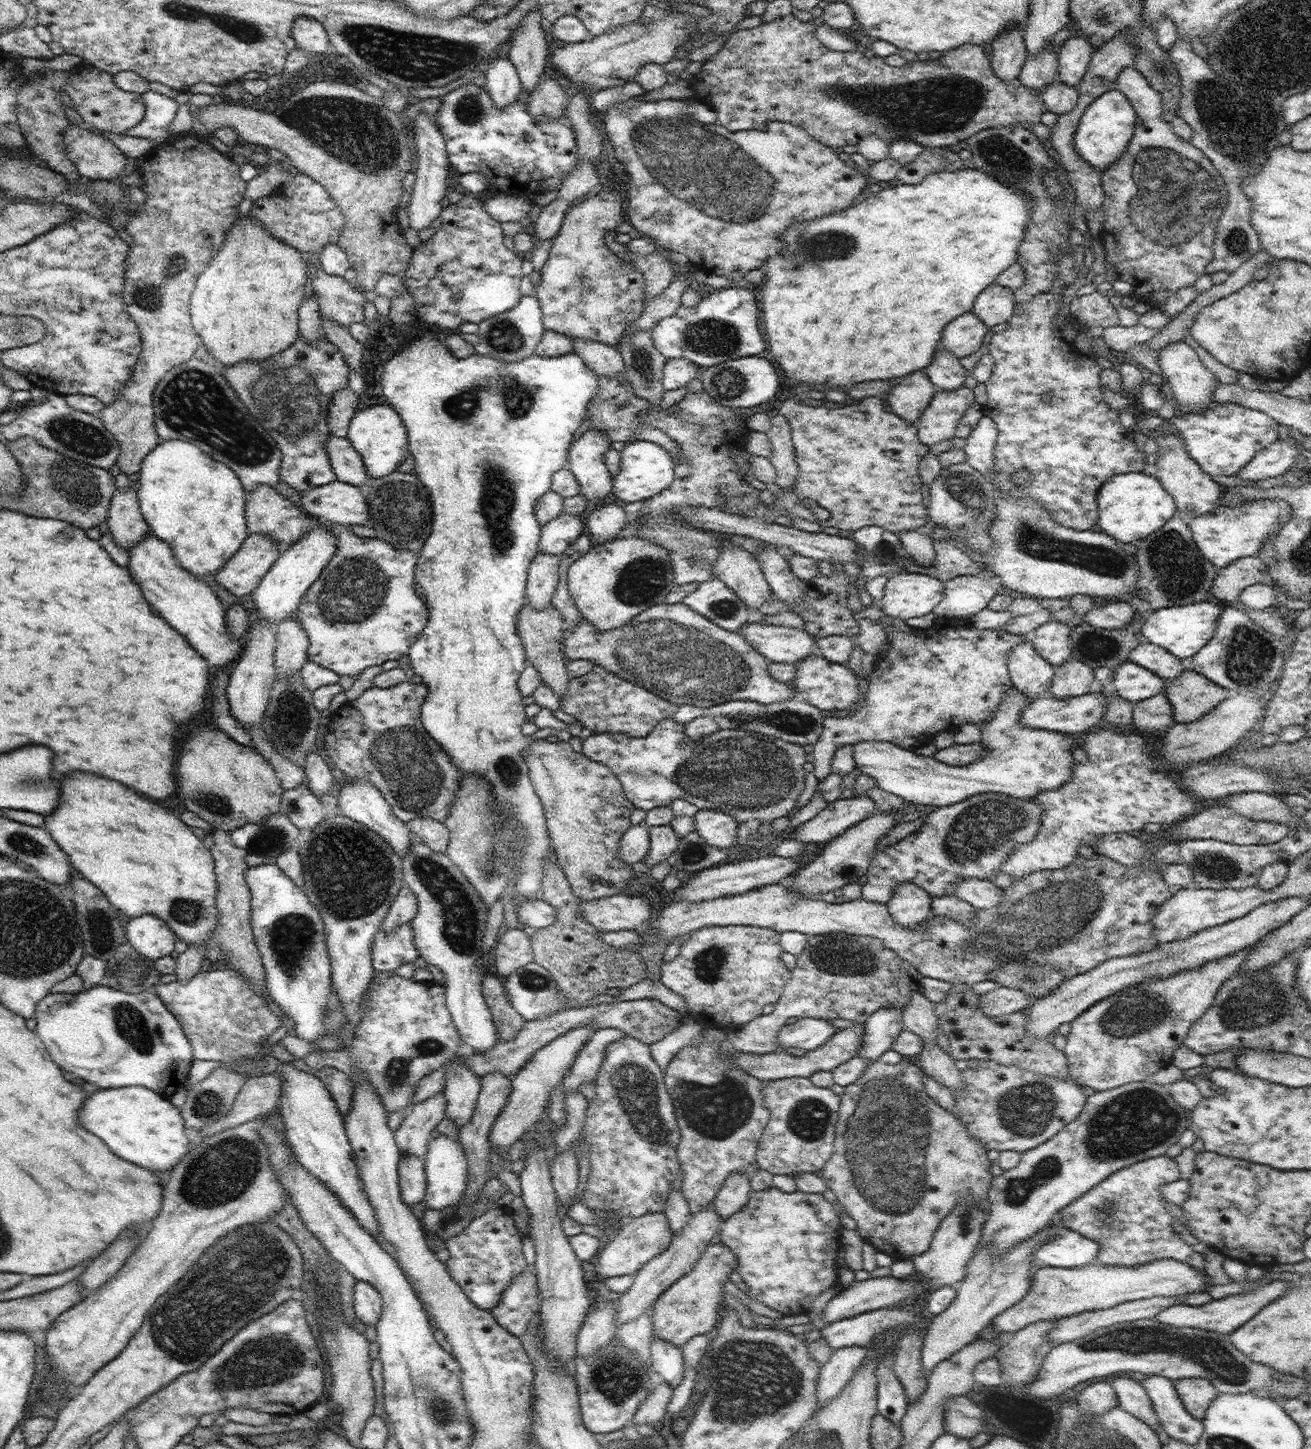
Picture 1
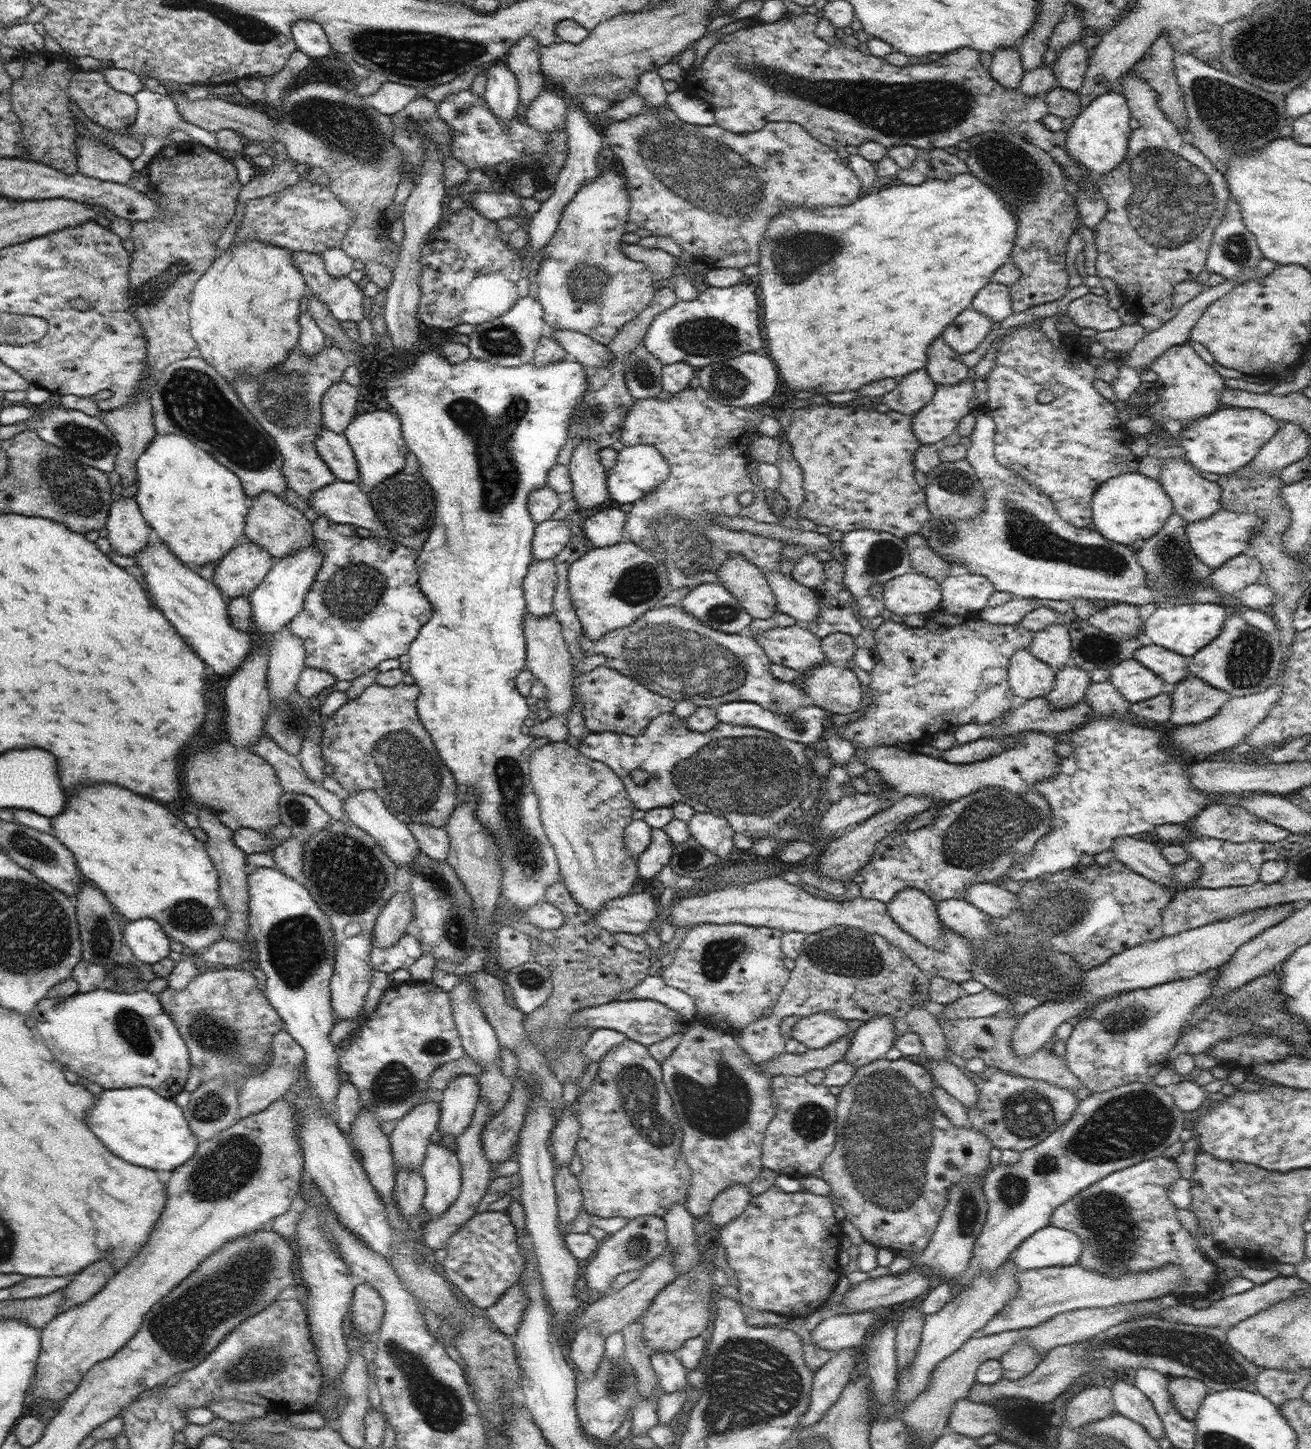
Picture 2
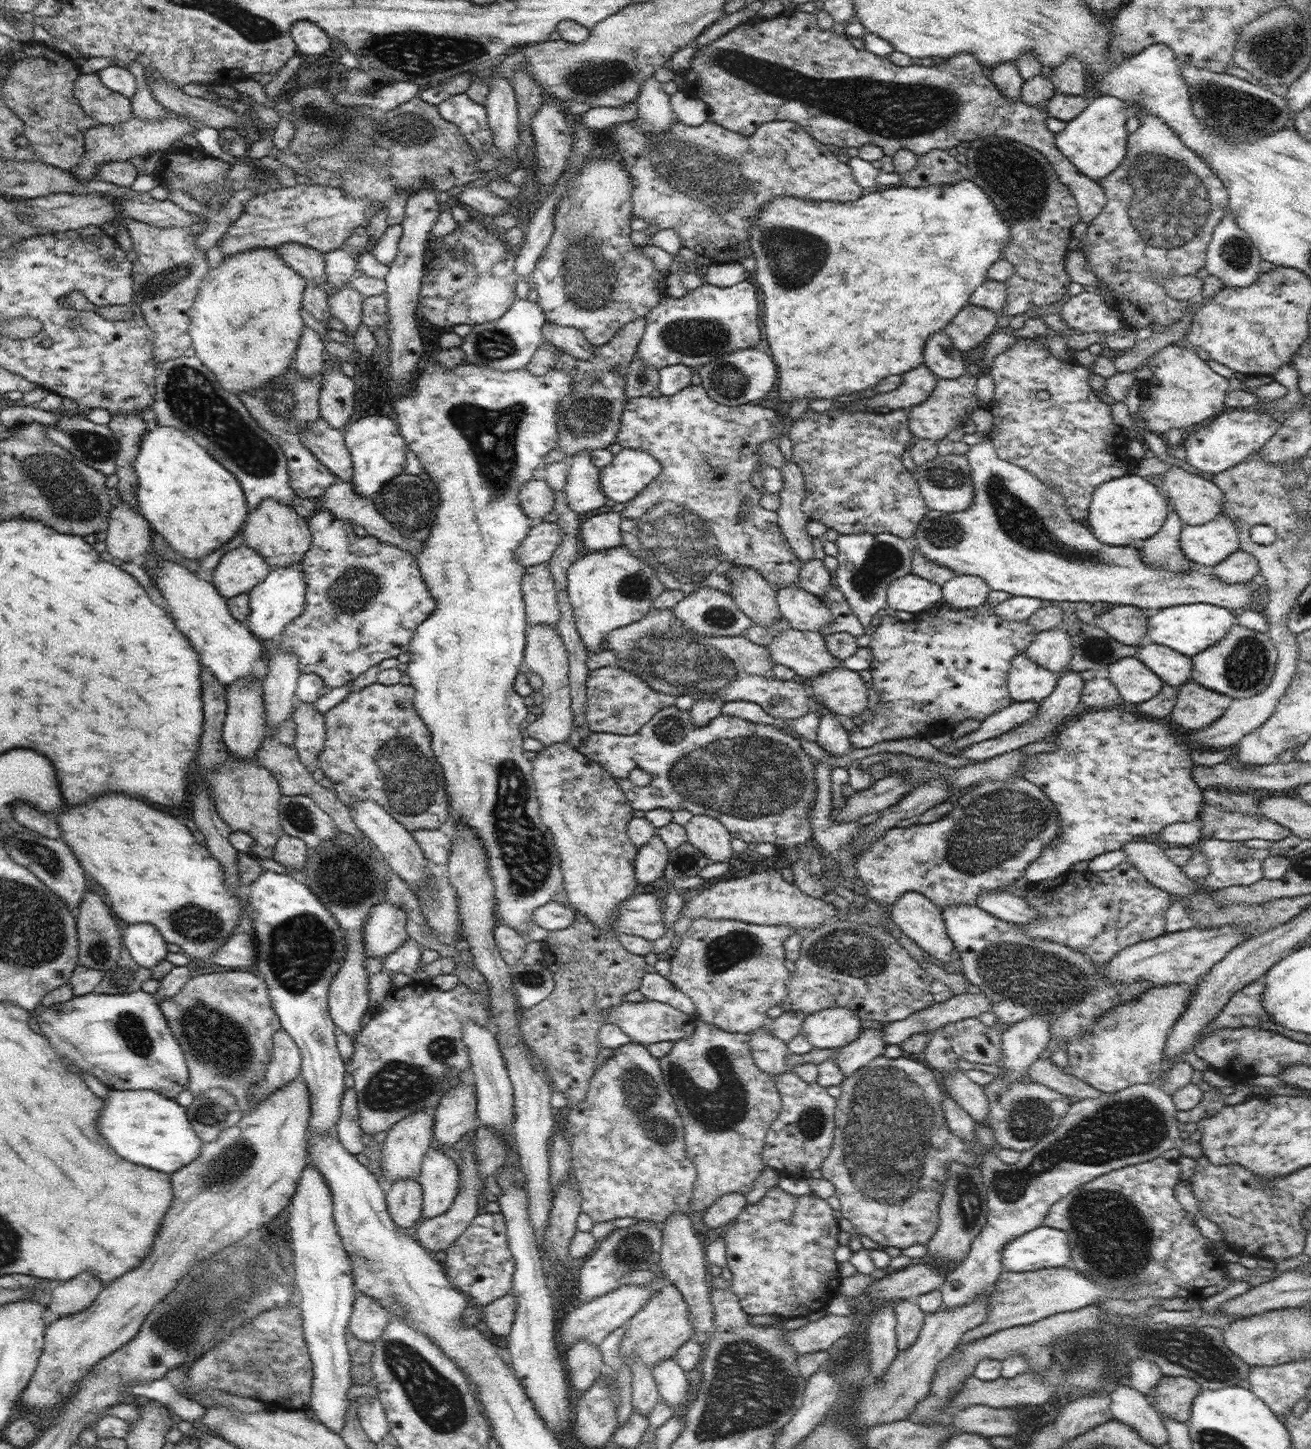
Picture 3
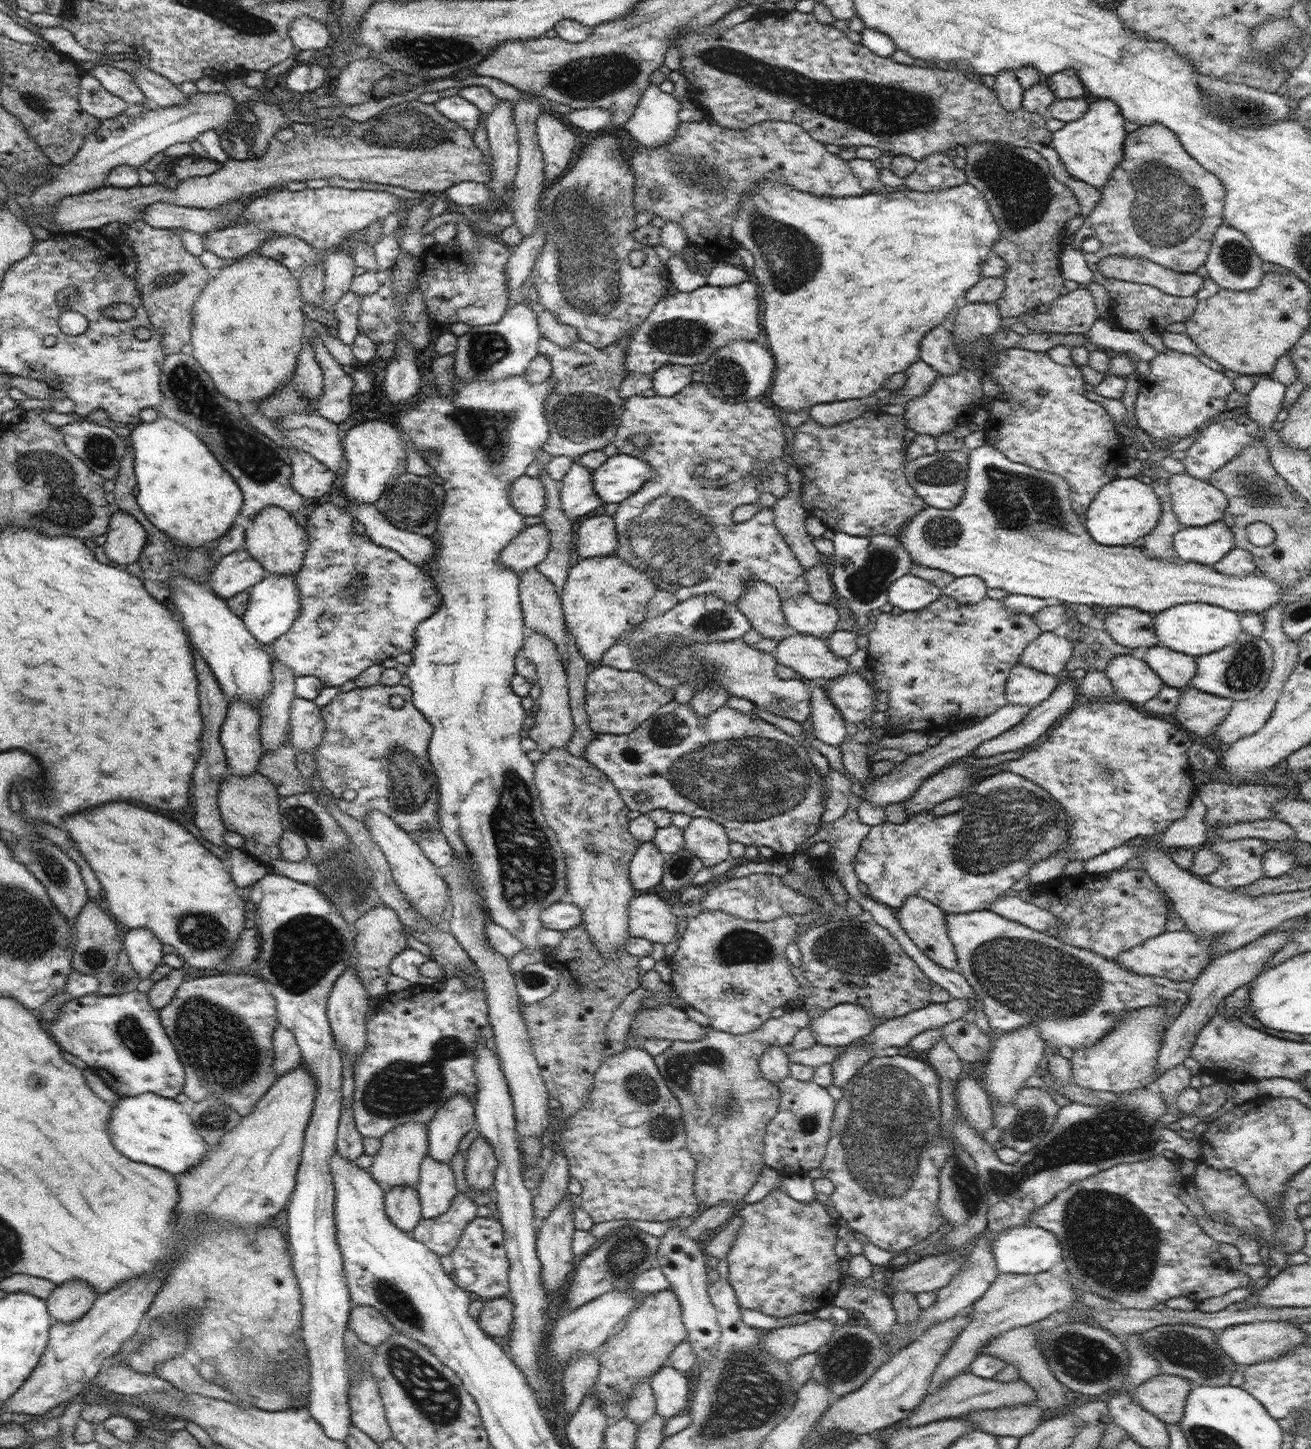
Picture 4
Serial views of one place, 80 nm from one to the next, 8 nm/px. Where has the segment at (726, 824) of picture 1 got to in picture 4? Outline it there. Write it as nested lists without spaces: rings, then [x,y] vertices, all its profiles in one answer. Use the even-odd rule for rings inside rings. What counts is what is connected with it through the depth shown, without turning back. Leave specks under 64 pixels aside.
[[[692,817],[683,830],[685,848],[707,866],[720,864],[730,854],[731,840],[726,829],[711,818]]]

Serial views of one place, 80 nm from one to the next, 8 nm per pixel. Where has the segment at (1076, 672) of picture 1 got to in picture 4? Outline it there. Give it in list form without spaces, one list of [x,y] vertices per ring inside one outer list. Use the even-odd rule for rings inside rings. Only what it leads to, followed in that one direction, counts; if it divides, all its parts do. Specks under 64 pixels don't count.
[[[1067,680],[1058,683],[1058,686],[1052,692],[1047,700],[1044,700],[1040,706],[1029,709],[1029,713],[1018,723],[1016,726],[1005,730],[1002,734],[981,742],[972,752],[971,755],[977,756],[977,758],[988,758],[988,756],[994,756],[995,754],[1002,754],[1004,752],[1014,752],[1023,749],[1024,746],[1033,745],[1034,740],[1038,740],[1040,736],[1044,736],[1046,732],[1050,732],[1057,720],[1062,719],[1074,706],[1076,701],[1076,690],[1079,686],[1077,680]]]

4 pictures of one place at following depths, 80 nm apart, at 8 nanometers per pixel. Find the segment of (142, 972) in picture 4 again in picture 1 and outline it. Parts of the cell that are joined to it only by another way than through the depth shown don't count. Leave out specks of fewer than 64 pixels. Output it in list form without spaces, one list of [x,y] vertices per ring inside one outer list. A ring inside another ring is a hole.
[[[144,914],[123,923],[127,941],[146,959],[155,962],[174,950],[174,943],[178,938],[160,918]]]

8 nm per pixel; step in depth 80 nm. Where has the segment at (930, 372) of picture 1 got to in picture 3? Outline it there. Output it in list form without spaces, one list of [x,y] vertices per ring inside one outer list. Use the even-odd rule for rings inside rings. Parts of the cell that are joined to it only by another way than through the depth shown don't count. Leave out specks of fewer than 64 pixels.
[[[944,329],[928,338],[923,352],[924,364],[937,376],[948,380],[966,372],[965,354],[958,350]]]

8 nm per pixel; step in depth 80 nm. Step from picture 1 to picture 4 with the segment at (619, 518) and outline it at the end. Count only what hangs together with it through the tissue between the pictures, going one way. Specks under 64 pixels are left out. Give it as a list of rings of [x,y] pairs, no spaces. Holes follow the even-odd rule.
[[[606,513],[577,523],[575,534],[576,554],[582,560],[598,556],[612,556],[618,547],[615,518]]]

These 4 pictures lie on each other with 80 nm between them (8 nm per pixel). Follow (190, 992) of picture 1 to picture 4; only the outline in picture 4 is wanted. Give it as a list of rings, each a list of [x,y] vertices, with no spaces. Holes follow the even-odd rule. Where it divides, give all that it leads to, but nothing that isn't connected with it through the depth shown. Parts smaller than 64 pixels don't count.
[[[220,974],[198,977],[180,984],[174,998],[159,1010],[159,1015],[166,1035],[174,1043],[185,1068],[184,1094],[194,1102],[214,1095],[229,1104],[241,1117],[252,1113],[256,1103],[276,1082],[273,1034],[279,1016],[275,1004],[276,999],[272,996],[268,982],[258,975]]]

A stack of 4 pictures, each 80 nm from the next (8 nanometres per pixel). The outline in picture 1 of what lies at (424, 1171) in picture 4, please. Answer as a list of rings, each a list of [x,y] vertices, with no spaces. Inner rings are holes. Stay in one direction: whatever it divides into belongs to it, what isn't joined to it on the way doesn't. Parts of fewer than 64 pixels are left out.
[[[446,1134],[432,1139],[425,1154],[426,1194],[423,1201],[428,1208],[440,1210],[458,1203],[465,1193],[468,1182],[468,1161],[462,1143],[457,1137]]]

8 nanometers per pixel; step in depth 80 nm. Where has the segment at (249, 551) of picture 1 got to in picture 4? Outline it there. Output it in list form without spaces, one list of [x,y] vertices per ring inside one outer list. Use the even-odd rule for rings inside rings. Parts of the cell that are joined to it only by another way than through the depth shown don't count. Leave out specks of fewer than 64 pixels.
[[[238,550],[214,565],[208,585],[220,598],[229,599],[256,586],[265,576],[267,570],[260,561],[254,560],[246,550]]]

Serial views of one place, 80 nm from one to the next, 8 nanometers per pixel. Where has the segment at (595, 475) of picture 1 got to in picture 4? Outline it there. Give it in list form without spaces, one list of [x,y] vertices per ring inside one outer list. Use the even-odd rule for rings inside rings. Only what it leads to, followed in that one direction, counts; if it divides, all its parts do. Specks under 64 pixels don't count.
[[[574,460],[572,467],[559,482],[562,510],[567,517],[577,519],[600,508],[603,501],[592,486],[593,470],[580,466]]]

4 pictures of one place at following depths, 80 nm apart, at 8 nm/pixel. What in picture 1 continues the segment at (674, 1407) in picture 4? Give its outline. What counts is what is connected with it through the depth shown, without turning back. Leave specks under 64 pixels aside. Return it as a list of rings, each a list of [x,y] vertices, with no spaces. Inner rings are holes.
[[[653,1339],[650,1359],[654,1372],[663,1378],[663,1382],[670,1384],[670,1388],[676,1388],[682,1384],[685,1361],[681,1347],[664,1339]]]

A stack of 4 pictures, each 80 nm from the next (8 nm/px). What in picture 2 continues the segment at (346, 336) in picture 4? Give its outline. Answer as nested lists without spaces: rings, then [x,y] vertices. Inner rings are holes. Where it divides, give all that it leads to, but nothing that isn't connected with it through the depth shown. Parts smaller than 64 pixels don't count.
[[[305,250],[292,251],[296,268],[304,275],[305,283],[315,296],[328,307],[339,321],[360,322],[363,313],[362,300],[365,294],[359,284],[348,277],[336,277],[327,273],[320,254]]]

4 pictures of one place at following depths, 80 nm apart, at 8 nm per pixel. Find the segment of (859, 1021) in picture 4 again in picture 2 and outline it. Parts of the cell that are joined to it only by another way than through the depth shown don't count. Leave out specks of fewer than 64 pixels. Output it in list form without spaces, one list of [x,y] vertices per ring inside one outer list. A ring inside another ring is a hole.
[[[818,1012],[807,1017],[801,1017],[792,1027],[790,1038],[802,1043],[808,1049],[820,1049],[838,1042],[845,1034],[854,1032],[843,1018],[838,1018],[835,1012]]]

